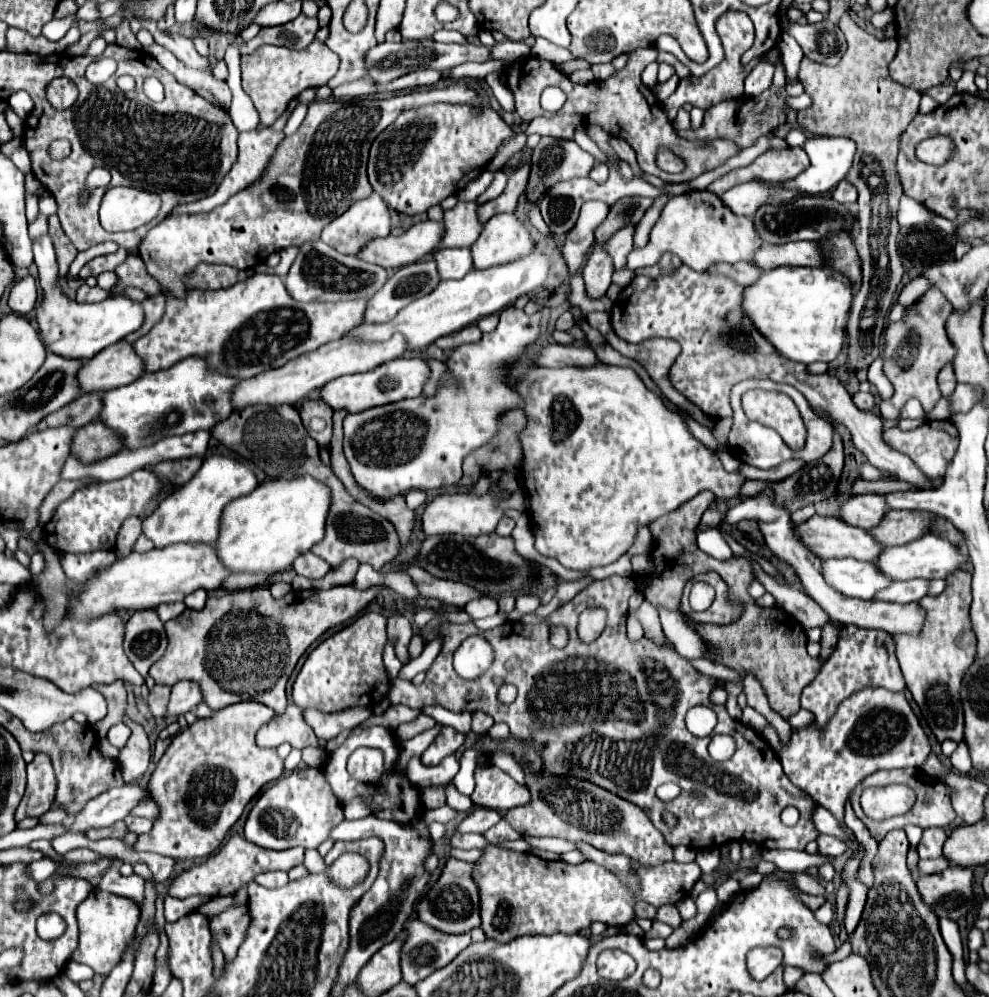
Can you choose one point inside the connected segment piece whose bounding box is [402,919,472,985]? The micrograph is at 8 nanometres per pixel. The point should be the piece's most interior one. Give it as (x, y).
(426, 950)

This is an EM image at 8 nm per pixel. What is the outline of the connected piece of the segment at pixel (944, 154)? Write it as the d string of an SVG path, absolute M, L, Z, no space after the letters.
M938 135L938 137L930 137L926 141L922 141L918 145L918 159L928 163L928 165L944 165L950 159L950 147L954 141L950 137Z

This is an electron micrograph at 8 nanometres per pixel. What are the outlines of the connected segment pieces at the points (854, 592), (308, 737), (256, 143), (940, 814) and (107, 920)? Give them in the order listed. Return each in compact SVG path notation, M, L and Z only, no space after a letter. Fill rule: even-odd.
M826 559L822 563L822 575L836 591L860 599L874 599L878 591L894 583L890 575L876 567L876 563L858 559Z
M290 703L286 713L278 715L274 723L268 723L262 727L262 731L258 731L260 747L278 747L282 743L290 743L294 749L318 745L318 739L312 727L306 723L302 709L294 703Z
M264 127L264 129L254 129L254 131L248 131L248 133L240 133L240 137L238 137L238 149L240 149L238 159L232 165L230 173L220 183L218 191L210 199L200 199L198 203L190 203L190 205L178 205L174 211L178 211L178 213L198 213L198 211L210 211L210 209L226 203L232 195L236 195L238 191L246 189L254 179L258 179L258 175L262 175L262 171L266 169L266 163L268 163L270 155L274 153L274 147L278 147L278 143L282 139L284 139L284 133L276 131L272 127Z
M908 767L908 769L894 769L894 771L876 771L874 775L868 775L866 779L862 779L862 783L858 783L858 787L854 789L854 795L850 797L850 803L854 807L854 813L860 817L860 821L868 827L870 835L872 837L884 837L884 829L902 829L906 825L918 825L922 829L929 827L946 827L954 819L956 819L956 813L954 807L952 807L952 791L938 779L930 779L928 775L924 775L922 769L916 769L916 767ZM890 783L902 783L902 785L908 785L910 789L916 791L918 799L916 799L916 807L912 807L910 813L906 815L898 815L898 817L890 817L890 819L882 819L882 821L876 821L876 819L870 819L862 807L860 807L860 795L862 795L862 789L866 787L876 787L876 785L890 785Z
M92 891L76 909L76 919L80 927L78 947L72 953L72 959L92 967L98 975L108 975L120 962L120 959L134 939L135 929L140 917L140 909L136 903L130 903L126 897L116 897L106 891Z

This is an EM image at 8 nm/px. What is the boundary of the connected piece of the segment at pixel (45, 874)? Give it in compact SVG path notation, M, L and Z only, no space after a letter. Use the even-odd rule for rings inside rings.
M42 857L40 861L30 863L30 877L36 881L46 881L56 869L58 869L58 863L54 863L50 857Z

